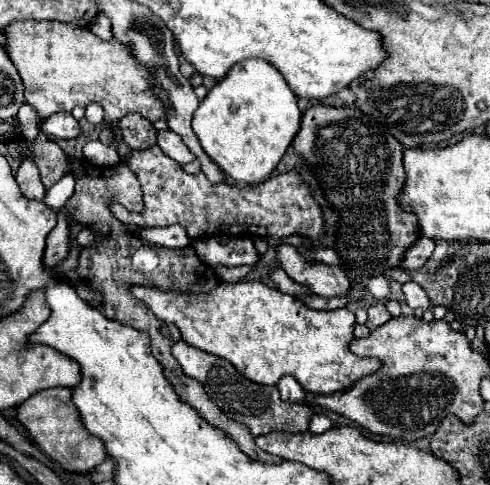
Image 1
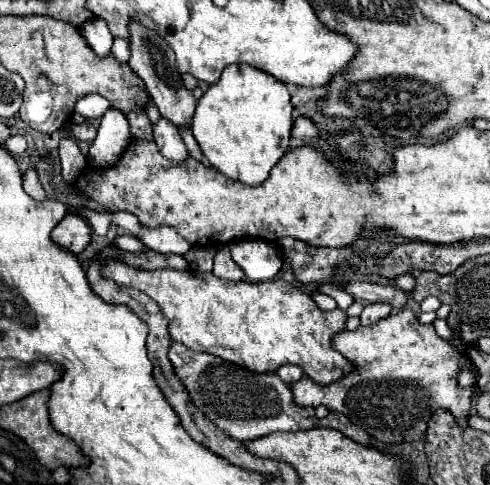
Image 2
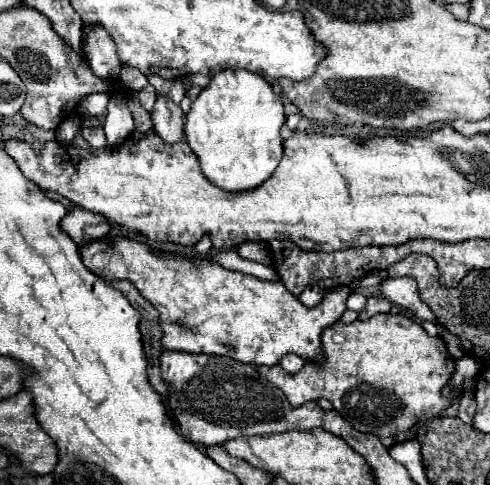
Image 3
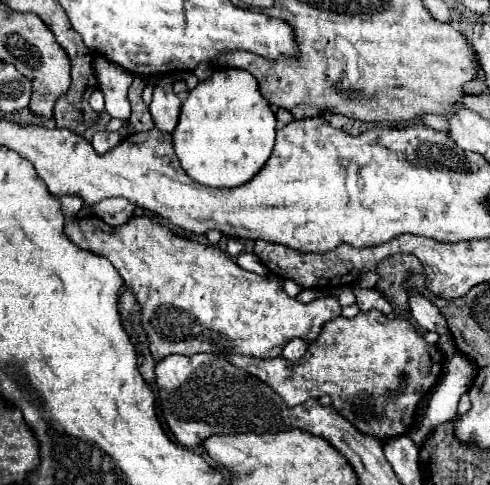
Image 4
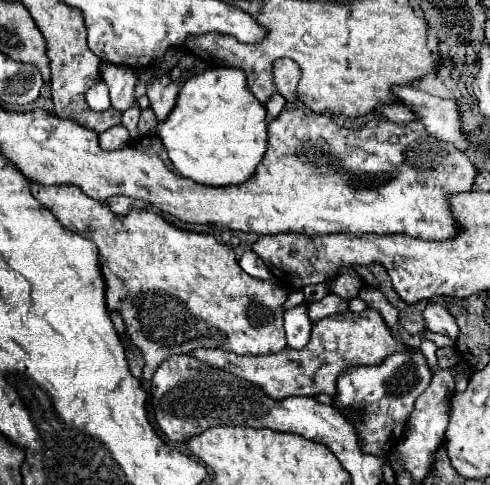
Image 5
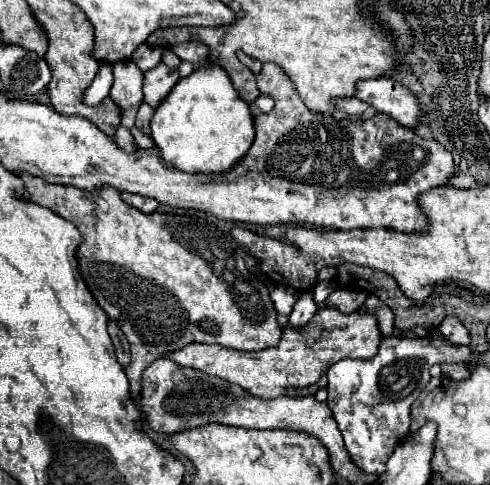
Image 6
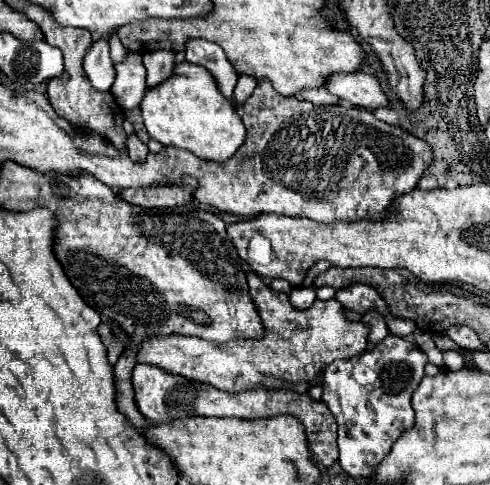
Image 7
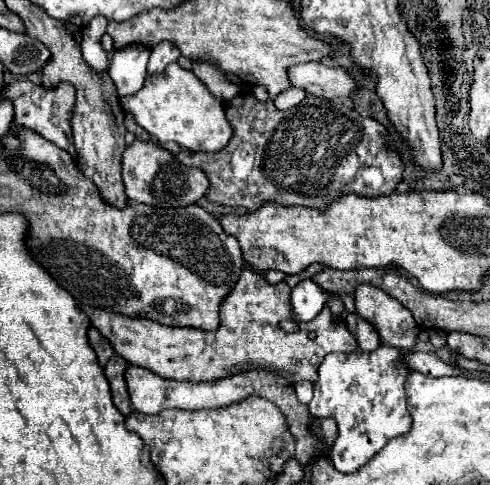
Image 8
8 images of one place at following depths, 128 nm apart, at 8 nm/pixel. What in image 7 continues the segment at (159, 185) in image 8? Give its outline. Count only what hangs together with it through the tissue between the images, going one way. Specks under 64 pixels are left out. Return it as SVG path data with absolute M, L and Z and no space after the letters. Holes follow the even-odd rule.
M134 134L126 138L126 150L128 150L128 156L132 156L132 160L144 160L144 156L148 154L148 146L142 144ZM128 188L120 196L140 208L174 208L192 200L192 192L186 188Z

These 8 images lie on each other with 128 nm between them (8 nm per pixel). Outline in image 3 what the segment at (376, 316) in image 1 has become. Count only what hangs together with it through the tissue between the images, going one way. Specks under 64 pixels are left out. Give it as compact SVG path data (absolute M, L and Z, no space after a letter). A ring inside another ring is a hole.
M372 296L372 298L368 298L364 310L358 314L358 320L368 320L368 318L372 318L374 314L390 312L390 308L392 308L392 302L390 302L390 300L384 300L384 298L380 298L380 296Z

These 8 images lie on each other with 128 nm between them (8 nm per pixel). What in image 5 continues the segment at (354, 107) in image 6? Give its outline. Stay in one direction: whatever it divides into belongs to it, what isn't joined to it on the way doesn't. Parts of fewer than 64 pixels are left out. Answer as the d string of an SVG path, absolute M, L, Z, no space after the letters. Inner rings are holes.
M381 104L375 112L386 116L392 122L412 122L412 120L416 120L416 114L410 108L402 106L402 104Z

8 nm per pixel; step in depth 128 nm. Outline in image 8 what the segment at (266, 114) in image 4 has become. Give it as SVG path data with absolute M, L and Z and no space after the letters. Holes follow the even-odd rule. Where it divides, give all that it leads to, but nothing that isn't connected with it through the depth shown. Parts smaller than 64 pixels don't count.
M168 64L164 74L146 76L144 88L134 96L120 102L124 110L132 112L136 122L158 142L176 142L180 148L192 152L218 152L232 138L232 126L226 118L224 104L208 92L192 70L184 70L180 64Z

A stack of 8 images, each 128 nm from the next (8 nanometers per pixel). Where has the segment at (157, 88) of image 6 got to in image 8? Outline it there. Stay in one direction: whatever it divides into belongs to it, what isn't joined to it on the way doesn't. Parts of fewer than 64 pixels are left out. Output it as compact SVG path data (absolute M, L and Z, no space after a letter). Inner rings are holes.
M168 42L156 44L150 52L148 74L162 74L170 62L178 60L178 56L180 56L180 50L174 44L168 44Z

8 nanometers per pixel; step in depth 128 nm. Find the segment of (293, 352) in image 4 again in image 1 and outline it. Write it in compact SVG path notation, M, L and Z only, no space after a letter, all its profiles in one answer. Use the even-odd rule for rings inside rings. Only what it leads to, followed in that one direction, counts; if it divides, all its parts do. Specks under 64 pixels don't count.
M284 376L278 384L278 390L280 390L280 398L284 402L306 404L306 392L296 384L296 380L292 380L292 376Z

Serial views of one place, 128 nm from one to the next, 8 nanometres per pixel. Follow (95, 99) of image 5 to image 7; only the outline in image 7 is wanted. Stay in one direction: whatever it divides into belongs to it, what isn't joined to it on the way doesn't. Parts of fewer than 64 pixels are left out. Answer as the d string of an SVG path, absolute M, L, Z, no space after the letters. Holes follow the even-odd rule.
M98 40L92 44L92 50L88 50L88 56L84 58L84 70L88 72L88 78L96 90L110 90L114 82L114 64L106 40Z

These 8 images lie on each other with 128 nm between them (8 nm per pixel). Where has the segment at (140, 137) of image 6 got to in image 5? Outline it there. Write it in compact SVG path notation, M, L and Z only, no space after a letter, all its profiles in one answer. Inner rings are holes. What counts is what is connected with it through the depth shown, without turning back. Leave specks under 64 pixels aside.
M135 101L134 105L122 114L121 124L128 129L133 140L141 136L137 129L140 113L141 110L138 107L137 101Z

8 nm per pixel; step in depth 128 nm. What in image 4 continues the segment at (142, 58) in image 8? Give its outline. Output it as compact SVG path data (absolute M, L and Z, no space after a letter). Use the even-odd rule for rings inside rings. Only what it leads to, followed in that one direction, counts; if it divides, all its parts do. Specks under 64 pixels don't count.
M96 54L92 68L98 78L98 88L102 90L106 98L106 112L112 118L120 118L122 122L128 122L130 118L130 102L128 102L128 88L134 80L130 72L124 72L124 68L110 64L104 56Z

